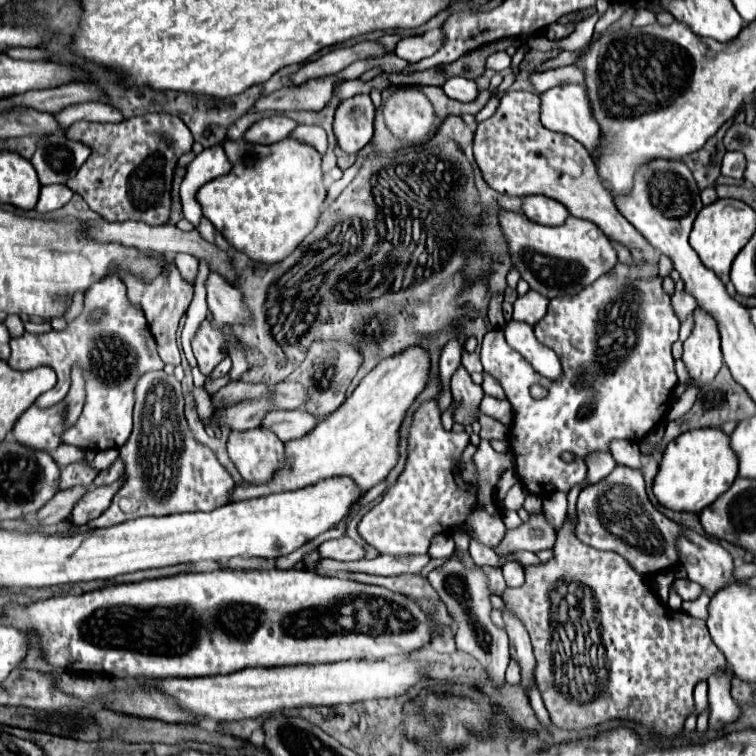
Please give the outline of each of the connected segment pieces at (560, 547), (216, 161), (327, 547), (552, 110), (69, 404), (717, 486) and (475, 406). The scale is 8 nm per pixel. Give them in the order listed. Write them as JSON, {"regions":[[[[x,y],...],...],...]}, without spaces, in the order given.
{"regions":[[[[565,521],[565,525],[561,527],[561,531],[557,533],[557,541],[555,541],[555,557],[547,563],[541,563],[537,567],[525,567],[525,585],[517,587],[517,589],[505,589],[503,591],[503,601],[507,603],[507,609],[521,619],[521,623],[525,625],[529,637],[531,637],[531,645],[533,645],[533,653],[537,659],[537,669],[535,669],[535,679],[537,679],[537,687],[541,691],[543,703],[551,715],[553,725],[557,725],[559,729],[567,729],[567,731],[581,731],[585,727],[595,727],[601,725],[605,721],[611,719],[625,719],[625,721],[635,721],[641,723],[643,727],[651,729],[657,735],[663,737],[673,737],[683,729],[685,719],[693,713],[693,689],[699,681],[707,681],[711,675],[725,671],[727,669],[727,661],[723,659],[723,653],[715,647],[715,643],[711,641],[711,635],[707,631],[707,625],[704,620],[691,617],[691,615],[683,611],[671,611],[667,605],[663,605],[657,595],[651,591],[651,587],[645,583],[645,577],[639,577],[629,563],[625,563],[625,559],[619,553],[607,553],[607,551],[599,551],[593,549],[585,543],[581,543],[575,537],[573,527],[569,525],[569,521]]],[[[213,145],[209,149],[203,149],[187,167],[187,175],[181,183],[181,203],[183,203],[183,215],[187,221],[191,221],[193,225],[199,223],[199,219],[203,217],[201,207],[195,201],[195,193],[197,189],[219,177],[219,175],[227,175],[231,171],[231,163],[223,151],[221,145]]],[[[341,537],[341,539],[331,539],[319,545],[321,557],[325,559],[337,559],[337,561],[357,561],[365,557],[363,545],[355,543],[351,537]]],[[[567,83],[567,85],[559,85],[541,93],[541,123],[551,131],[565,133],[577,139],[581,145],[585,145],[585,149],[591,153],[593,159],[597,151],[603,147],[603,133],[591,113],[591,103],[587,97],[587,89],[583,85]]],[[[73,367],[73,375],[71,375],[71,377],[73,377],[71,391],[67,393],[67,397],[65,397],[61,403],[57,403],[57,405],[53,405],[53,407],[49,407],[49,409],[39,409],[39,407],[31,405],[31,407],[25,411],[25,415],[21,415],[21,419],[19,419],[19,421],[15,423],[15,427],[13,427],[13,437],[15,437],[17,443],[21,443],[21,445],[25,445],[25,447],[29,447],[29,449],[47,451],[47,453],[55,451],[55,449],[61,445],[59,435],[61,435],[67,427],[75,425],[75,421],[79,419],[79,413],[81,413],[81,409],[83,409],[83,399],[85,399],[83,373],[81,373],[81,369],[79,369],[79,367]]],[[[703,429],[689,431],[675,439],[675,447],[671,443],[663,451],[663,459],[659,463],[659,471],[653,481],[653,493],[657,501],[673,511],[687,511],[699,515],[705,507],[709,507],[731,483],[735,481],[735,451],[727,447],[727,435],[721,429]]],[[[459,367],[451,379],[451,391],[453,391],[453,421],[461,425],[473,425],[479,417],[479,405],[483,399],[483,389],[475,385],[465,371],[465,367]]]]}

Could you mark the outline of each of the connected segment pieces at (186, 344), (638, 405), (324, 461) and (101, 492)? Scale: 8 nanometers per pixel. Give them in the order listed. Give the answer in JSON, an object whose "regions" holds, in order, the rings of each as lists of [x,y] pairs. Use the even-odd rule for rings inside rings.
{"regions":[[[[199,263],[199,275],[197,275],[197,281],[195,281],[195,297],[189,305],[189,311],[187,311],[187,321],[185,321],[185,327],[181,331],[181,343],[183,343],[183,353],[189,361],[191,367],[197,365],[195,361],[195,355],[191,351],[191,337],[195,335],[195,331],[199,329],[201,321],[207,317],[207,301],[205,301],[205,281],[209,277],[209,267],[207,263]]],[[[637,261],[633,267],[617,263],[609,275],[599,277],[579,295],[551,299],[547,315],[535,325],[535,337],[541,345],[547,345],[557,353],[563,367],[559,379],[551,381],[539,375],[520,353],[507,345],[501,329],[493,329],[485,335],[481,345],[481,363],[483,369],[501,383],[513,407],[509,443],[519,481],[531,495],[545,497],[553,491],[569,493],[575,485],[587,487],[585,459],[591,453],[611,453],[609,443],[615,439],[641,441],[661,423],[669,409],[667,403],[671,401],[673,387],[677,385],[671,345],[679,337],[679,319],[675,319],[675,313],[671,311],[671,297],[661,289],[661,279],[657,277],[655,267],[639,265]],[[533,383],[547,387],[549,395],[541,401],[535,401],[529,395],[529,387]],[[563,453],[571,453],[573,461],[563,461]]],[[[409,347],[399,355],[391,355],[379,363],[345,403],[319,421],[305,437],[285,443],[285,467],[265,485],[241,483],[233,491],[233,501],[263,497],[269,493],[301,489],[335,475],[351,475],[363,491],[383,481],[399,459],[399,429],[405,413],[415,403],[429,381],[431,359],[421,347]]],[[[119,479],[117,483],[113,485],[107,485],[107,487],[93,487],[89,489],[73,507],[71,515],[69,515],[69,523],[75,525],[75,527],[81,527],[89,521],[93,521],[95,517],[99,517],[109,505],[111,505],[111,499],[115,495],[115,491],[123,485],[123,479]]]]}

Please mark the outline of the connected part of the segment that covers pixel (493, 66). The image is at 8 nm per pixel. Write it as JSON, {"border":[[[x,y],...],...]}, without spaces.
{"border":[[[499,51],[499,53],[493,53],[489,59],[487,59],[487,69],[491,71],[503,71],[511,65],[511,57],[505,53],[505,51]]]}

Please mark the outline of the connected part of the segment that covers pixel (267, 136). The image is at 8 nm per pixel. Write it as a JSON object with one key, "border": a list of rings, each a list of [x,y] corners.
{"border":[[[285,115],[265,117],[265,119],[257,121],[257,123],[245,133],[245,141],[261,143],[261,145],[271,145],[271,143],[277,143],[277,141],[289,137],[295,127],[297,127],[297,121],[293,121],[293,119],[285,117]]]}

